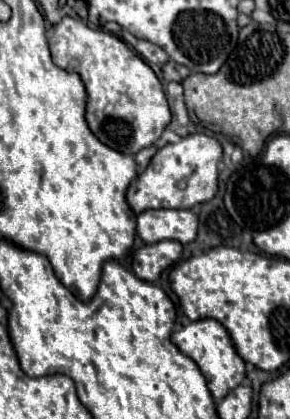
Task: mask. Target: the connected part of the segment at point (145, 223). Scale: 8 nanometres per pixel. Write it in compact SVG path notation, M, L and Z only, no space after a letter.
M152 209L138 215L138 235L144 243L174 239L190 243L198 233L198 215L180 209Z

